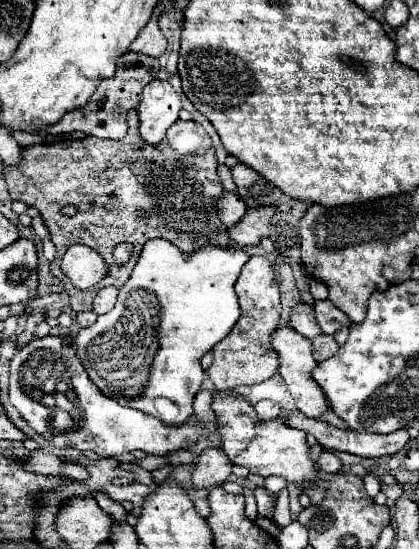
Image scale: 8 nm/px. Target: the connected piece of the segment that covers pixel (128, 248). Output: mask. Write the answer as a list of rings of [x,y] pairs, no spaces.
[[[128,242],[118,244],[118,246],[116,246],[116,250],[114,250],[114,258],[116,258],[116,262],[118,262],[118,264],[128,262],[132,254],[134,254],[134,246],[132,246],[132,244],[128,244]]]

